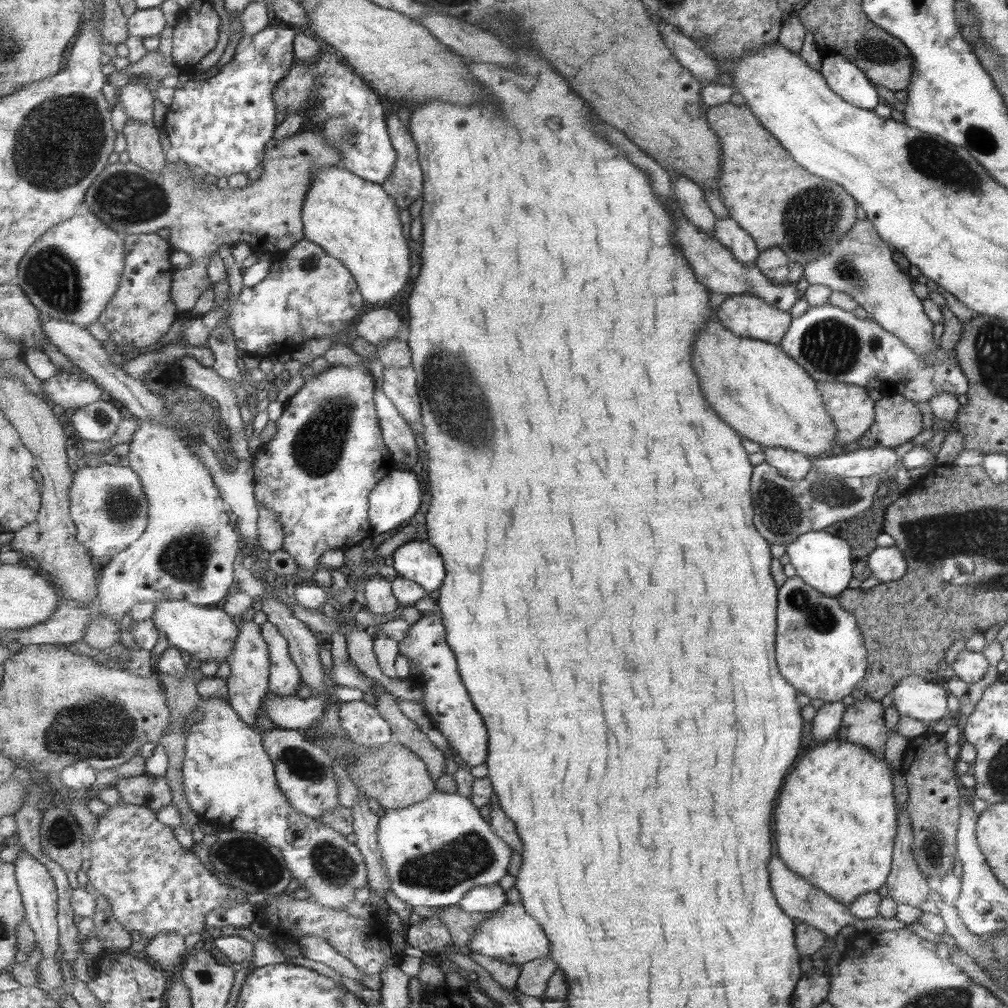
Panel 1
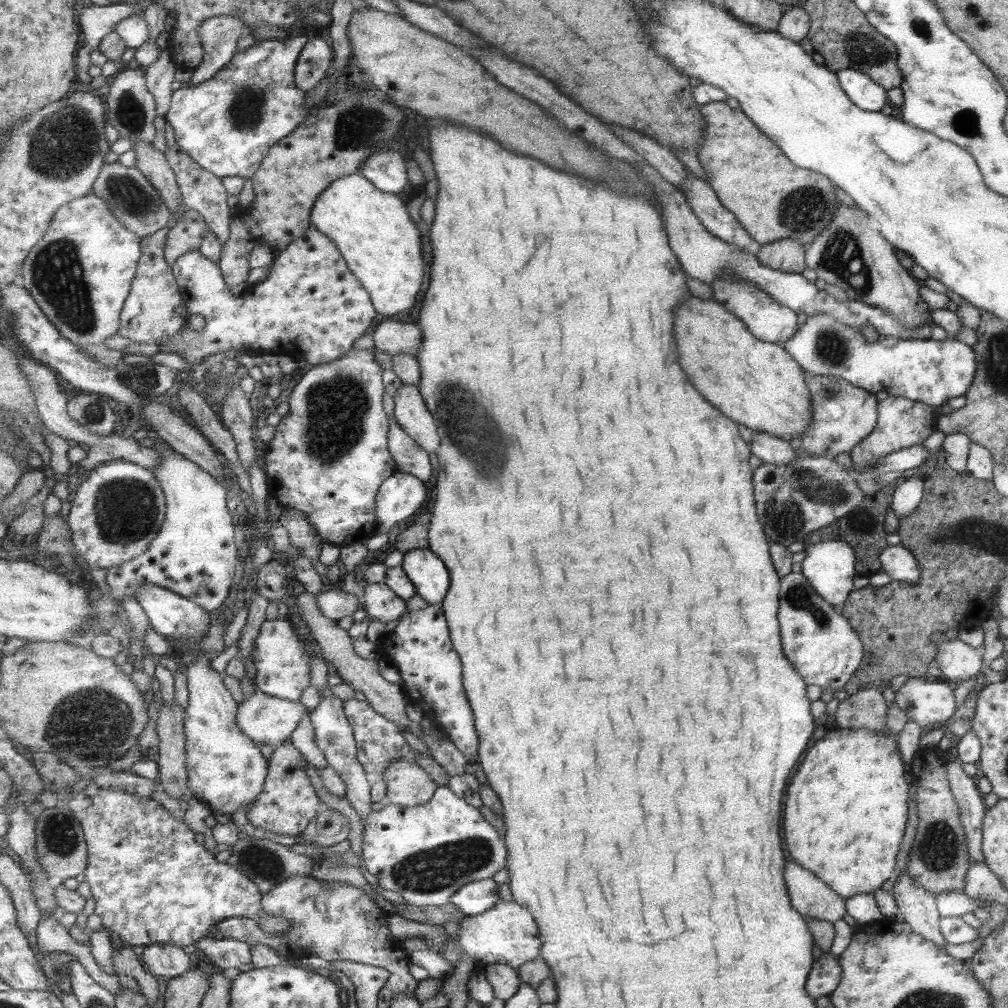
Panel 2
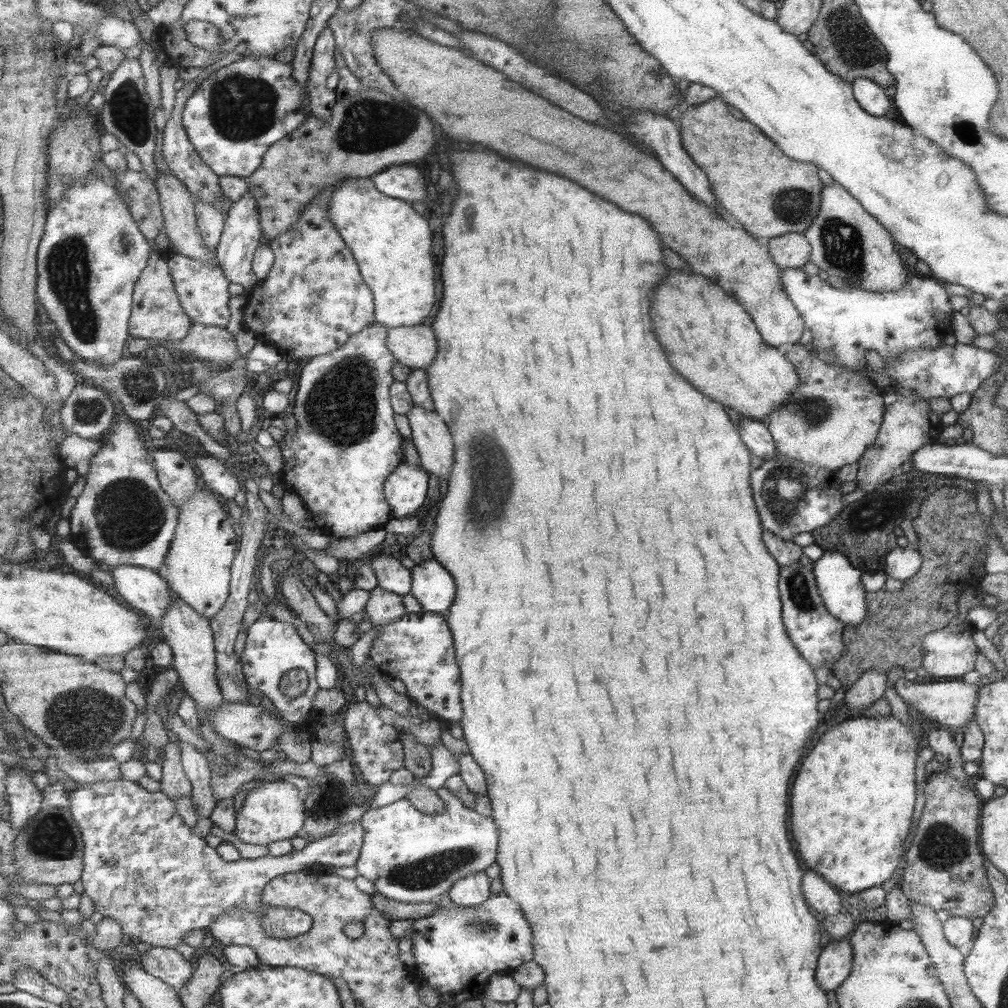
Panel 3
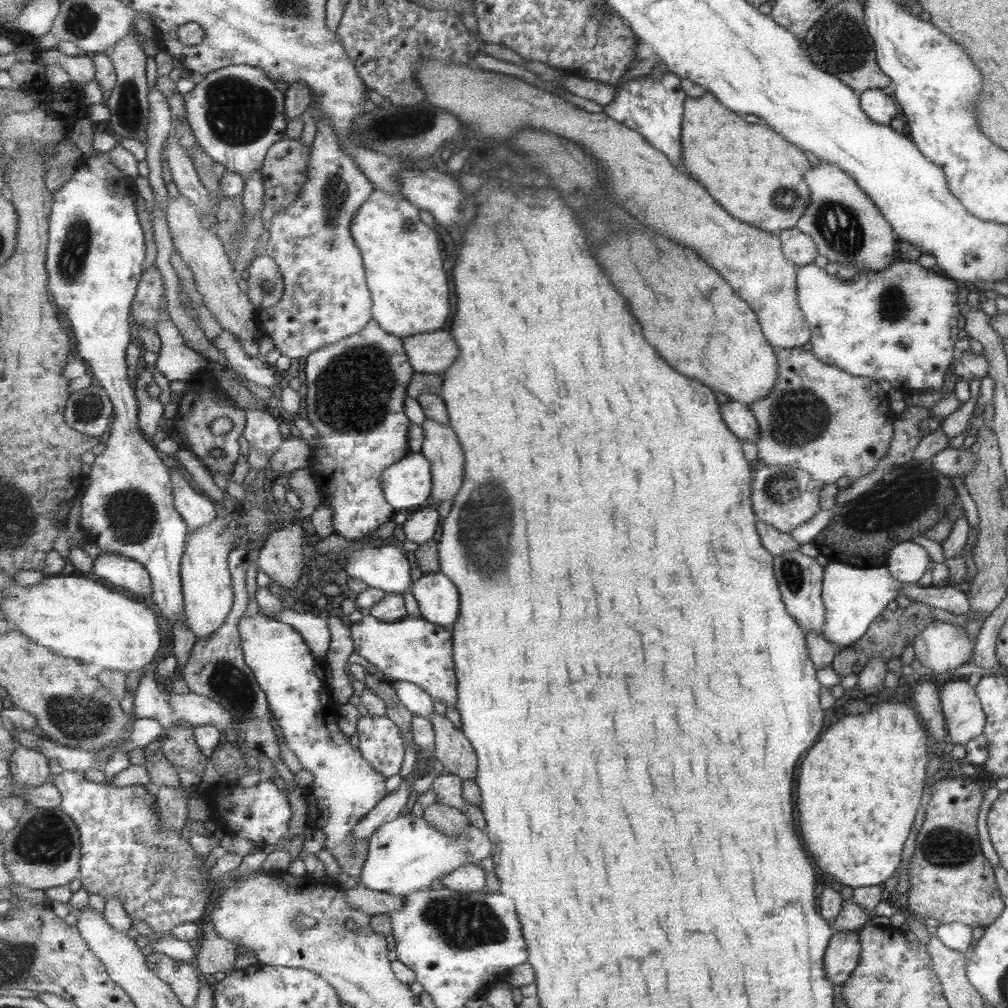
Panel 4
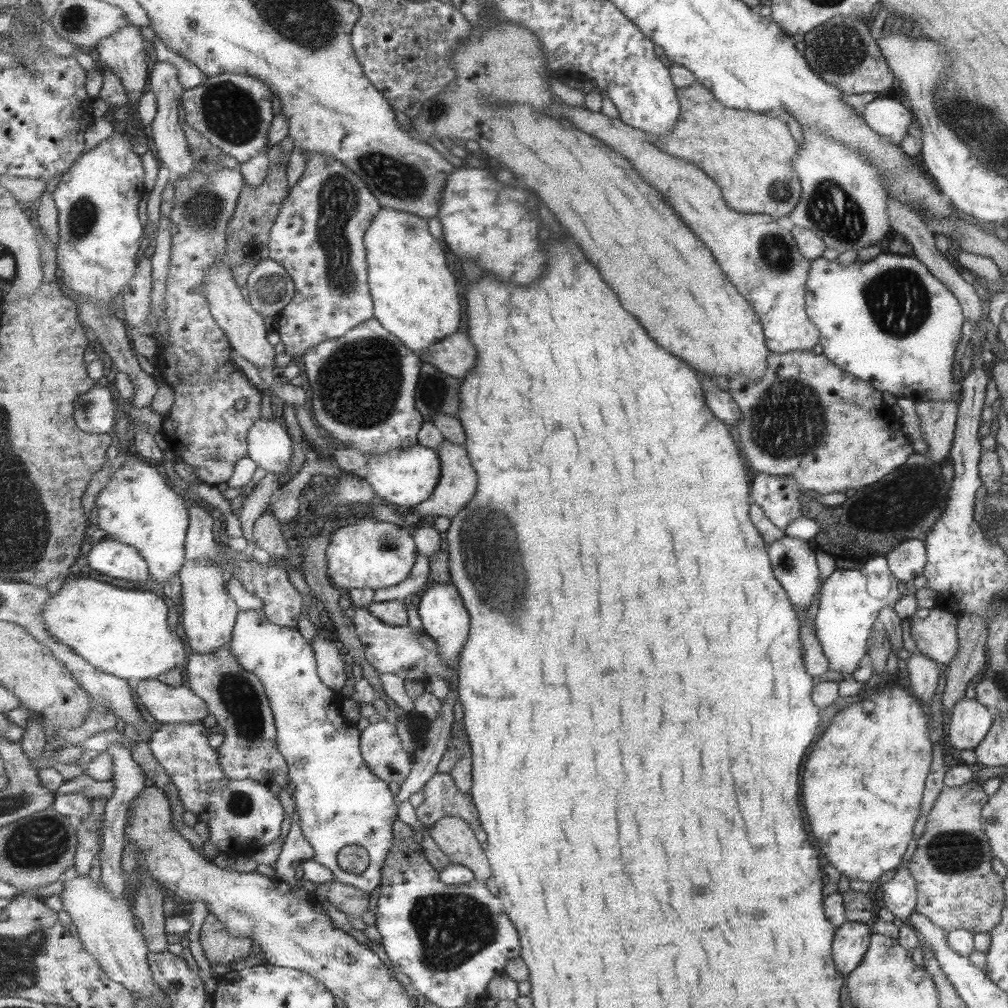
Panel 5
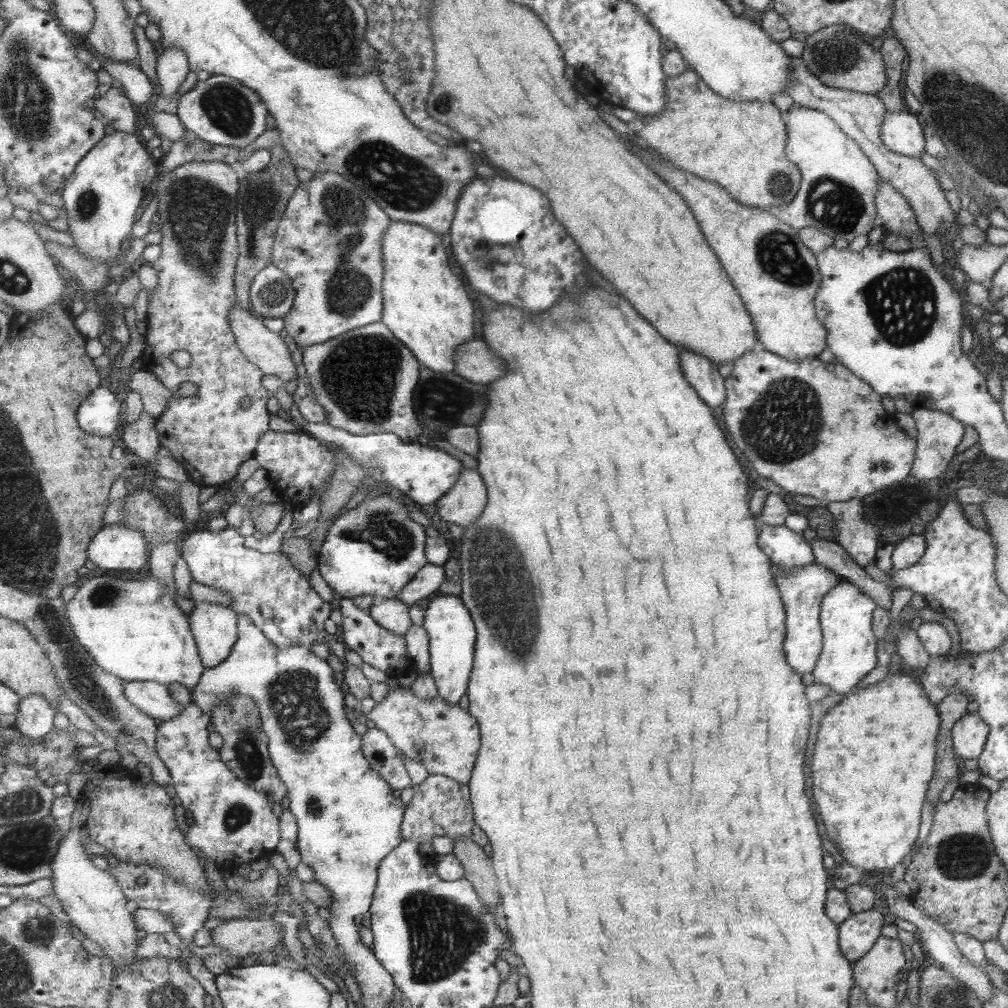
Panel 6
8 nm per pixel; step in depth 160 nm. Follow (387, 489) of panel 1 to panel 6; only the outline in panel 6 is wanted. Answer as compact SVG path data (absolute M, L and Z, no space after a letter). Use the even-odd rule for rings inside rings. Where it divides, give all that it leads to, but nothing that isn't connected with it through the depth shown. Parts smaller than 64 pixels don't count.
M307 422L304 431L317 440L328 442L355 457L356 462L370 470L370 482L387 482L392 491L407 495L419 505L435 504L441 495L447 494L461 476L465 462L453 455L429 445L405 443L393 432L355 435L331 424Z

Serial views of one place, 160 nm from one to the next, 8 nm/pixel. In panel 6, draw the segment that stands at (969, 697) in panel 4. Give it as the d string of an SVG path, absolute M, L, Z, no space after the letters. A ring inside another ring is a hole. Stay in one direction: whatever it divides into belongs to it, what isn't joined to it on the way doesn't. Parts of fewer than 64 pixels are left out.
M965 713L952 728L952 747L959 761L977 759L988 738L988 726L977 713Z

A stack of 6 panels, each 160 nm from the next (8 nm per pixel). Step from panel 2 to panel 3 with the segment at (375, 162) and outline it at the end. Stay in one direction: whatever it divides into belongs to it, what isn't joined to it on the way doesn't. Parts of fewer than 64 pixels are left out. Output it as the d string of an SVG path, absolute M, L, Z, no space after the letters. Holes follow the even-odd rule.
M401 163L382 170L372 177L376 187L391 198L400 198L411 203L427 202L427 180L425 174L414 164Z

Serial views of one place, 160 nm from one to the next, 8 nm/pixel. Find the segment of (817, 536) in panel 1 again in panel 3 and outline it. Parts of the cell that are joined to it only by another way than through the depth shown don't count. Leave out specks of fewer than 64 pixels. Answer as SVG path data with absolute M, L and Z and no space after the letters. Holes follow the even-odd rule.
M825 550L819 559L812 562L811 567L815 575L816 589L833 618L843 625L858 625L865 616L864 591L859 581L860 570L835 550Z

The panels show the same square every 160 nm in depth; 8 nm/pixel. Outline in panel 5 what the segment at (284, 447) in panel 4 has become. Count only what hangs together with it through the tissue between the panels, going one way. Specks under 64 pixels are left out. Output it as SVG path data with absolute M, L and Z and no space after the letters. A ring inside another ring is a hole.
M267 473L266 478L259 481L255 491L246 494L241 499L236 515L241 522L243 536L248 540L249 547L256 544L254 528L256 522L264 514L265 508L271 502L273 496L279 489L282 489L281 483L277 479L277 474Z

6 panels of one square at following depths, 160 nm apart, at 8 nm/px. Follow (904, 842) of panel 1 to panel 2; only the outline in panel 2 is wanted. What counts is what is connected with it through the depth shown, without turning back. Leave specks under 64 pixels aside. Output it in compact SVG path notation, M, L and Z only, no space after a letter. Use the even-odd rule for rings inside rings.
M906 871L896 878L891 893L898 912L911 929L942 948L945 942L940 933L941 916L936 907L935 896L923 887L918 887Z

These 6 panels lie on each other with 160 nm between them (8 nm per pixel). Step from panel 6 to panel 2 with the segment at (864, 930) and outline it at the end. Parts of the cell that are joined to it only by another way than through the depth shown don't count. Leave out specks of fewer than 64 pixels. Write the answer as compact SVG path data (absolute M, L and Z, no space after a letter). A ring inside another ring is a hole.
M829 951L813 961L813 967L809 970L807 980L804 982L805 992L809 998L828 996L840 982L841 966L838 958L835 959Z

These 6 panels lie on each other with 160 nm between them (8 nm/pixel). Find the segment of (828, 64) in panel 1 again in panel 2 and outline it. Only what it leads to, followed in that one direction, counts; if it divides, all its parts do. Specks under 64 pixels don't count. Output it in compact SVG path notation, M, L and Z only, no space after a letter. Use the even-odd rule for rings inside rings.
M838 70L834 73L839 80L841 90L861 110L880 112L886 105L887 98L885 98L883 87L867 78L861 71Z

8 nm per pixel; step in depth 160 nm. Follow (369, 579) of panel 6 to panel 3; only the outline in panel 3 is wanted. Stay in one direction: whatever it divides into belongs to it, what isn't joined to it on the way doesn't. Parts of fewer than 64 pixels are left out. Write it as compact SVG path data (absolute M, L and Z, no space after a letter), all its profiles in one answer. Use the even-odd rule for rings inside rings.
M381 554L370 564L379 577L379 587L401 596L412 594L414 581L412 569L405 568L400 560L390 555Z

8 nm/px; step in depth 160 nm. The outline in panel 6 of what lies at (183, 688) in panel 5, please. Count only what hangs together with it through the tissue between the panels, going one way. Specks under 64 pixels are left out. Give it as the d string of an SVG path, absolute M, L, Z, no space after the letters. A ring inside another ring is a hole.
M126 682L125 695L133 706L153 719L171 721L183 713L183 706L170 694L170 685L160 682Z

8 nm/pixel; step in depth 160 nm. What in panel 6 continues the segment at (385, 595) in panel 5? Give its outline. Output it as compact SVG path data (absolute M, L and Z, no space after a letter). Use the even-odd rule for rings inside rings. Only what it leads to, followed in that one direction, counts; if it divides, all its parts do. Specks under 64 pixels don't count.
M427 563L415 575L415 578L403 589L400 590L398 598L409 605L431 596L445 580L445 567Z

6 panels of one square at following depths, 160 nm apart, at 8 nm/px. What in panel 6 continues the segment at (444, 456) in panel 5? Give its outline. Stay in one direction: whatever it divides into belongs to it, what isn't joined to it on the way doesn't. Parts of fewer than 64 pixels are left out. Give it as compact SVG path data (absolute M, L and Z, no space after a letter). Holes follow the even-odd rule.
M462 468L457 484L435 502L435 512L447 523L465 528L476 521L488 503L488 489L482 474L474 468Z

